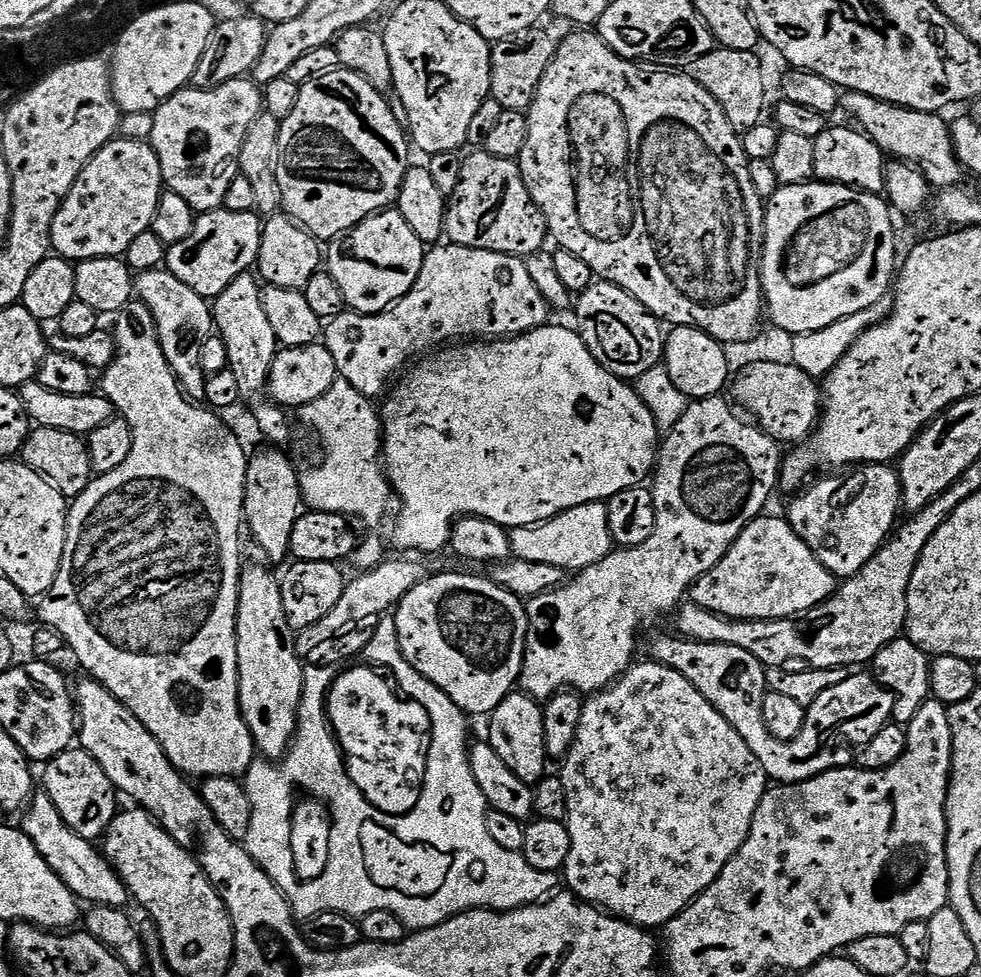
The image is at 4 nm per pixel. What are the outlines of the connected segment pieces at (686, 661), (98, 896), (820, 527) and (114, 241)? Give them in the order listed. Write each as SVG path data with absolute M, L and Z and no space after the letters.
M673 634L660 636L653 642L651 659L670 670L678 670L682 678L686 678L700 691L706 702L723 714L726 722L730 722L730 726L742 734L746 746L750 746L772 782L797 784L829 772L831 768L849 767L854 760L852 748L862 749L892 720L892 693L876 681L875 675L850 674L846 682L830 686L830 690L820 696L820 729L809 727L806 738L780 740L768 729L764 717L766 669L762 662L758 662L758 658L754 658L754 654L750 654L750 650L742 650L742 646L703 644Z
M37 791L27 805L23 816L23 831L28 833L28 837L32 839L34 846L42 854L42 858L46 858L46 862L52 867L54 874L58 874L58 878L62 878L62 882L66 882L66 886L77 898L84 902L89 900L87 902L89 905L107 908L123 909L125 907L124 903L129 903L130 893L128 888L119 872L116 871L111 859L105 856L93 841L82 838L66 824L58 806L55 805L48 792Z
M891 463L861 464L844 475L828 474L817 484L809 483L786 511L792 529L807 541L837 578L853 576L874 558L876 551L893 535L904 503L900 473Z
M113 138L78 174L74 186L70 186L70 194L62 202L58 214L54 214L52 223L52 247L55 255L66 260L79 262L103 256L123 257L128 251L130 242L138 238L138 234L149 231L154 222L154 214L158 210L160 195L166 190L164 174L158 154L147 140L125 140Z

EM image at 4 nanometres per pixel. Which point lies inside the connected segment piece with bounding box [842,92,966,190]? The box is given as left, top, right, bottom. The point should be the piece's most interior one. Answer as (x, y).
(922, 138)

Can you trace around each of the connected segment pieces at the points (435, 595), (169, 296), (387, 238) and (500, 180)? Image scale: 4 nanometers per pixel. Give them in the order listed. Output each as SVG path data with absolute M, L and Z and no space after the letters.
M444 572L441 576L436 575L429 575L428 579L414 586L414 590L407 592L394 609L400 652L410 662L410 666L418 670L418 674L422 674L431 684L441 688L469 717L487 717L514 691L520 679L520 672L524 669L524 653L528 646L528 610L525 601L495 584L487 575L471 576L468 572Z
M164 266L139 273L134 280L134 292L154 318L162 354L166 354L166 362L170 362L185 396L196 402L203 401L206 383L204 347L207 346L208 339L214 336L214 321L209 301L194 294L194 290L186 286L186 282L174 278L174 274Z
M385 210L368 216L326 248L326 270L338 282L344 303L362 314L385 312L397 304L418 282L426 245L410 230L410 222L398 210Z
M476 150L473 156L463 157L462 178L458 178L458 186L448 200L448 213L444 219L444 235L451 243L478 250L501 252L511 256L527 258L545 247L544 239L549 239L548 223L540 212L540 208L532 200L530 190L526 190L526 182L520 173L520 165L516 160L500 158L483 150Z

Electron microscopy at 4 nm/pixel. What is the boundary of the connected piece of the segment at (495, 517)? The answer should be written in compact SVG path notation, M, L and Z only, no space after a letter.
M549 322L543 324L541 328L523 332L521 336L488 338L483 342L460 342L455 346L448 346L443 350L433 351L431 354L425 355L415 366L409 367L407 371L391 385L390 391L387 393L383 403L384 402L384 408L382 404L382 463L387 471L393 493L398 497L398 508L400 504L400 513L396 516L396 544L400 547L399 551L404 554L432 554L428 552L440 552L443 548L447 549L452 538L452 527L454 527L457 520L466 516L481 516L482 518L492 520L495 524L500 524L502 527L511 530L513 528L528 528L532 524L543 524L545 520L554 519L559 512L574 510L574 506L586 506L587 504L607 502L611 500L614 494L622 494L622 490L641 487L641 485L647 481L644 479L646 479L647 476L649 479L649 477L653 475L654 469L658 463L658 445L662 440L662 432L661 429L657 428L654 418L646 406L646 402L642 402L642 398L638 395L635 387L633 387L629 381L622 380L614 373L608 371L608 369L596 359L596 355L588 349L586 342L580 337L580 334L576 331L575 327L568 326L568 328L563 328L562 325L555 324L555 322Z

